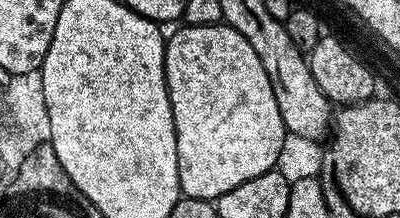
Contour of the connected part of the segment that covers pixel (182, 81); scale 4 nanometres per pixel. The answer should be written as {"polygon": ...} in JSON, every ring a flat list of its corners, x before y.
{"polygon":[[223,22,214,26,180,26,173,36,167,37,164,73,174,118,178,178,183,195,214,202,226,194,226,190,234,190,234,186,242,186,242,182,250,182,250,178,275,169,286,129,282,114,278,114,278,102,274,102,274,90,270,90,270,78,266,78,262,58,254,54,254,46,250,46,238,30]]}

